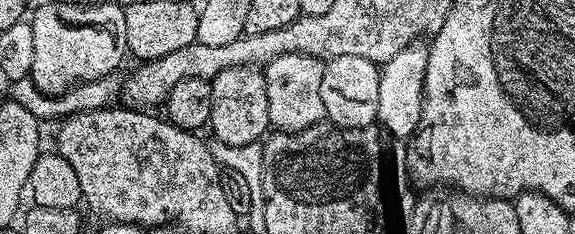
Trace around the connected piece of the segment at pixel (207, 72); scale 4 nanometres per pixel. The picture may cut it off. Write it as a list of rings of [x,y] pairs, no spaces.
[[[195,42],[188,45],[184,49],[176,49],[176,53],[168,53],[168,57],[160,57],[152,59],[138,65],[138,68],[131,73],[126,79],[126,84],[121,84],[120,99],[127,107],[135,109],[154,109],[154,106],[161,104],[168,97],[168,93],[172,89],[172,85],[176,85],[179,81],[184,81],[184,77],[200,77],[213,81],[224,69],[232,69],[233,67],[257,67],[272,62],[273,57],[204,57],[200,51],[204,49],[212,53],[212,49],[224,49],[224,45],[204,45]]]

